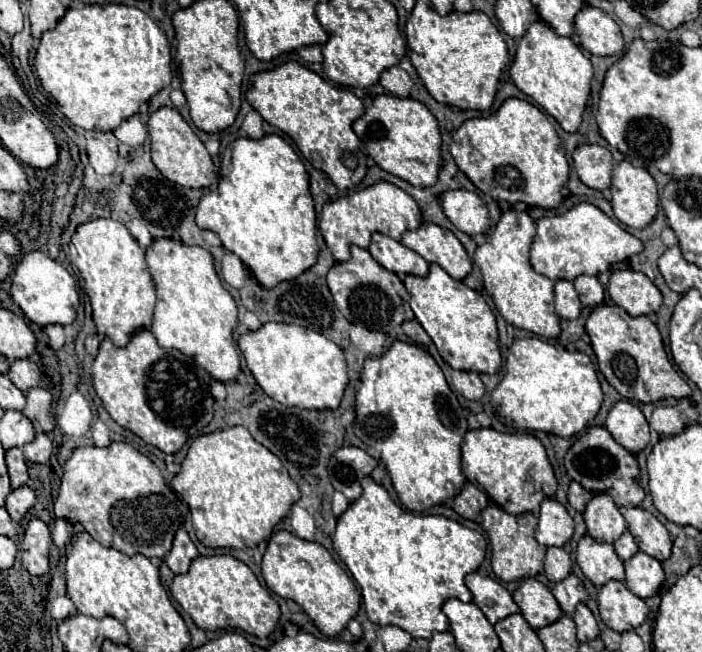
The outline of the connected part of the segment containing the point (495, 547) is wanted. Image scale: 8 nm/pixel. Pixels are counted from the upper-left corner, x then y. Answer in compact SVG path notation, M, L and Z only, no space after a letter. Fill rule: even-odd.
M489 504L481 512L481 526L491 547L491 566L499 580L511 582L519 578L533 578L543 572L543 560L545 560L545 548L537 544L535 540L535 528L537 518L533 514L507 514L497 504Z

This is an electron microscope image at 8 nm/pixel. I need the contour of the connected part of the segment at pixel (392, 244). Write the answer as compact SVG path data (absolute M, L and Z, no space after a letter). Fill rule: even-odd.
M375 232L369 246L371 256L389 272L395 272L397 276L427 276L429 262L425 262L417 252L405 248L401 242Z

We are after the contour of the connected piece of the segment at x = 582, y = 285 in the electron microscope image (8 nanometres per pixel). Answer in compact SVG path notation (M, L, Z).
M579 276L573 280L573 284L583 306L597 306L603 302L605 290L595 276Z

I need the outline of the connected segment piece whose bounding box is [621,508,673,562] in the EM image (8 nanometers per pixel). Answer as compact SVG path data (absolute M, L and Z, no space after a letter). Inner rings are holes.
M621 508L623 518L629 524L629 532L637 540L641 552L663 562L671 556L671 536L667 528L643 508Z

